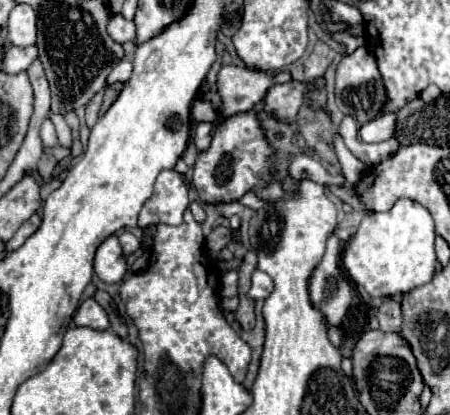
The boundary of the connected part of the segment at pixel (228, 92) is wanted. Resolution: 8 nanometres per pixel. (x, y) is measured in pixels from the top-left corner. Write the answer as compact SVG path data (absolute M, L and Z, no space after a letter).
M239 65L221 67L217 75L217 91L221 97L217 115L233 117L237 113L249 111L257 101L263 99L269 87L285 81L291 81L291 75L283 71L269 75L263 71L249 71Z

